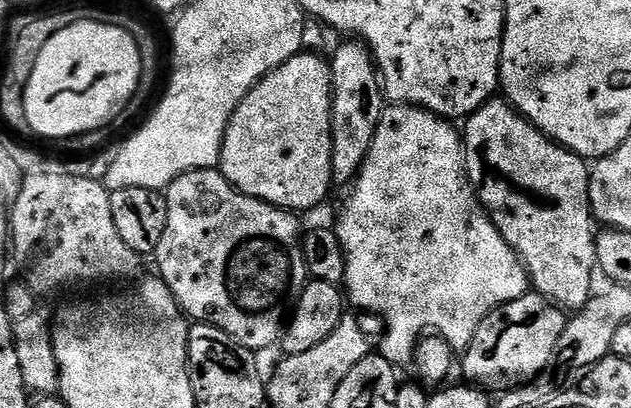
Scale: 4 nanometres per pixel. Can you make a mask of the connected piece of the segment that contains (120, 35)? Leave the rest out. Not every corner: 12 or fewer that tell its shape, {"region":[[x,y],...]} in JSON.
{"region":[[124,25],[55,32],[23,91],[41,138],[104,130],[141,53]]}

